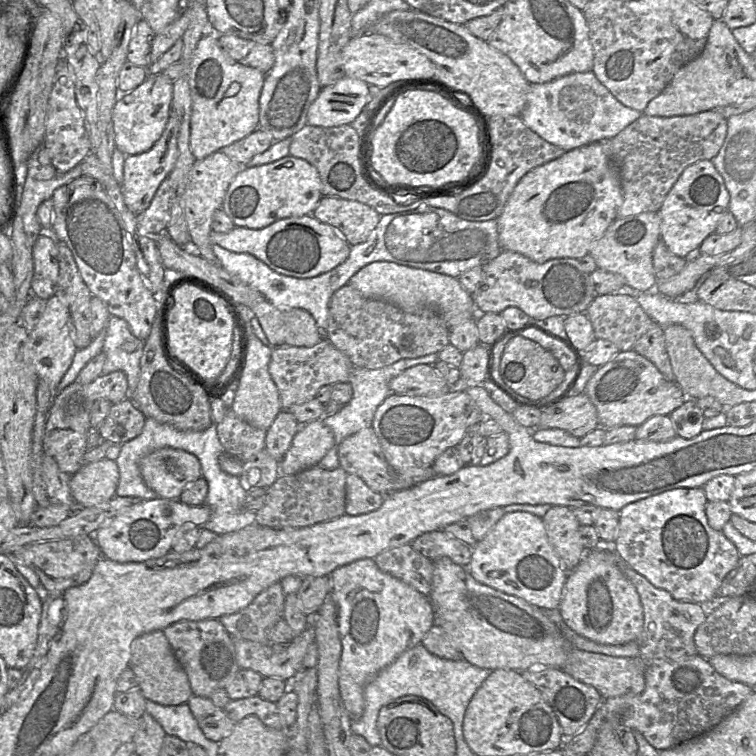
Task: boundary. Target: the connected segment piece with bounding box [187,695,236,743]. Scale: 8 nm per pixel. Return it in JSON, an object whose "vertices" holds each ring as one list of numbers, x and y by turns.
{"vertices":[[192,696,187,704,206,738,220,743,228,737,235,724,223,709,216,707,210,698]]}

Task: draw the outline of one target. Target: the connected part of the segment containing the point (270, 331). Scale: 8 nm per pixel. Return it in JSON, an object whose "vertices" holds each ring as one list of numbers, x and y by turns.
{"vertices":[[263,300,251,308,274,347,312,347,322,340,315,319,306,310,276,307]]}

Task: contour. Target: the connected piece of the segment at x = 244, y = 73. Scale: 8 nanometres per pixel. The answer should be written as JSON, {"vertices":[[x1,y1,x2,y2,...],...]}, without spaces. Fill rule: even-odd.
{"vertices":[[204,35,189,61,179,60,162,73,172,81,181,77,188,78,192,99,190,148,196,160,202,160,210,154,245,138,259,127,259,99,266,74,231,59,219,46,216,36]]}

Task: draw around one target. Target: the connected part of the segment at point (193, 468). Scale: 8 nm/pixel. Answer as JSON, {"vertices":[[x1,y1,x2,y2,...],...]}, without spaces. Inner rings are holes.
{"vertices":[[170,447,143,457,139,469,145,484,163,499,179,499,187,484,202,477,195,455]]}

